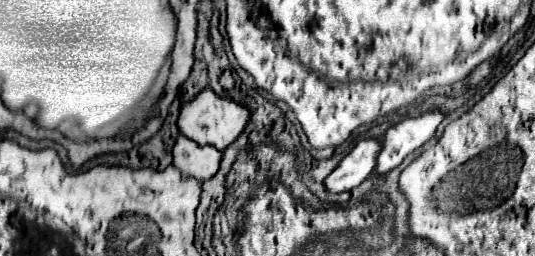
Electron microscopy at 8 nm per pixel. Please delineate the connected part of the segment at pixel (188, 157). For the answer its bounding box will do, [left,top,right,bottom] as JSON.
[172,135,222,183]

